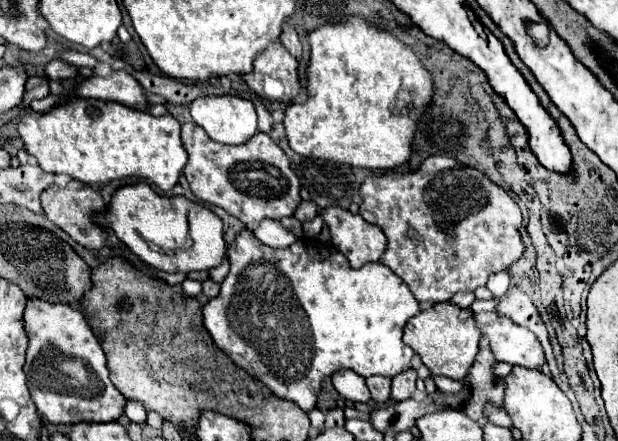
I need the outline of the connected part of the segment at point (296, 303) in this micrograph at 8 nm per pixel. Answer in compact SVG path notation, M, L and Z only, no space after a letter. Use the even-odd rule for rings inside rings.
M248 228L236 234L226 254L230 272L220 286L220 294L202 306L204 326L214 344L228 354L238 368L244 368L252 378L264 382L278 398L292 400L304 412L310 412L316 404L322 380L340 368L350 368L364 378L372 374L392 378L410 368L414 350L408 348L406 354L402 330L406 322L420 312L418 300L382 262L354 270L330 244L306 240L306 244L296 242L288 248L270 248Z

